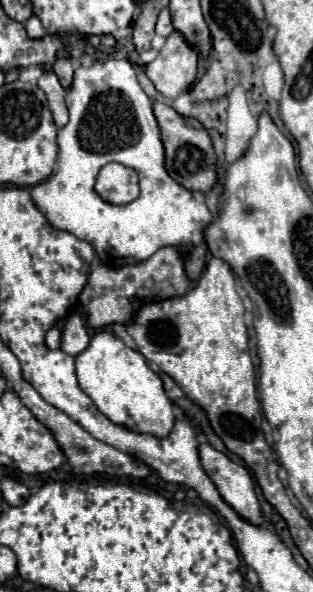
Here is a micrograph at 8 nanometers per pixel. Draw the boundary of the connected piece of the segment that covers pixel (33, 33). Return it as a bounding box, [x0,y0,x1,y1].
[24,16,46,40]

